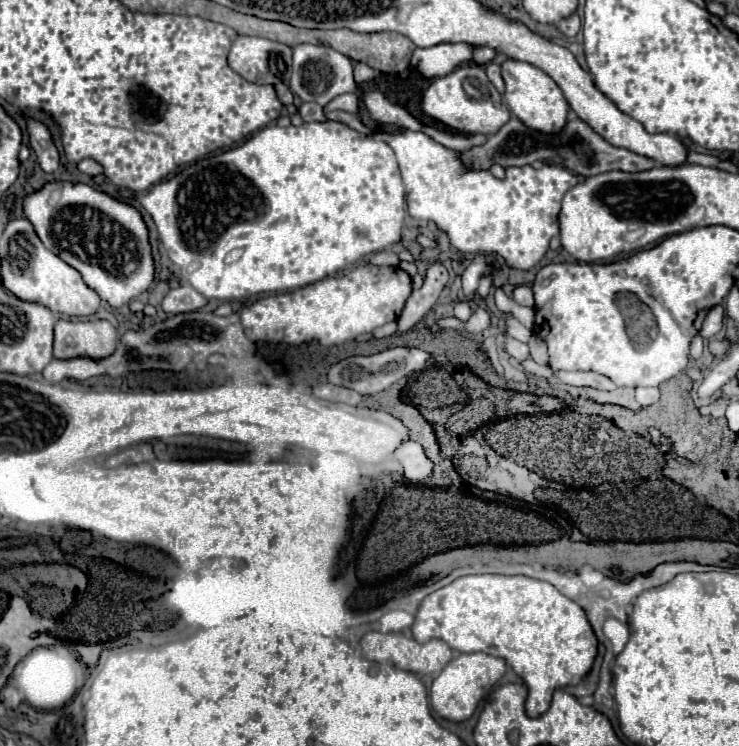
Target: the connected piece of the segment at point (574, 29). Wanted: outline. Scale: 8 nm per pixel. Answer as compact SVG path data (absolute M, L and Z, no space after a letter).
M574 13L574 15L570 15L570 17L566 17L566 19L562 19L560 23L558 23L558 29L566 35L566 37L574 37L578 31L580 31L580 17Z

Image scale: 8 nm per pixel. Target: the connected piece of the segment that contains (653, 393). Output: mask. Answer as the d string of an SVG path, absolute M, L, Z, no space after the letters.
M638 387L638 389L636 389L636 399L638 399L638 403L644 405L644 407L654 405L654 403L658 401L658 397L660 397L658 387Z

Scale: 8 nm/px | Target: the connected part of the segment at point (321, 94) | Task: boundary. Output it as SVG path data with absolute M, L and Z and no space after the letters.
M298 45L298 47L294 47L294 71L290 77L290 89L302 101L314 101L314 103L324 107L334 97L338 97L342 93L354 93L356 91L352 61L332 47Z

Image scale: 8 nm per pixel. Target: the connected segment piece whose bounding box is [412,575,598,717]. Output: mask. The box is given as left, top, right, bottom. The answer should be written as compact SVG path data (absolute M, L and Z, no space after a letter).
M466 575L456 579L454 583L434 591L422 601L412 625L412 633L414 639L420 643L442 639L460 653L482 651L494 657L502 657L524 679L528 687L526 713L530 717L540 717L550 709L552 695L558 687L578 685L592 669L598 655L598 641L584 609L562 595L554 585L524 575Z

